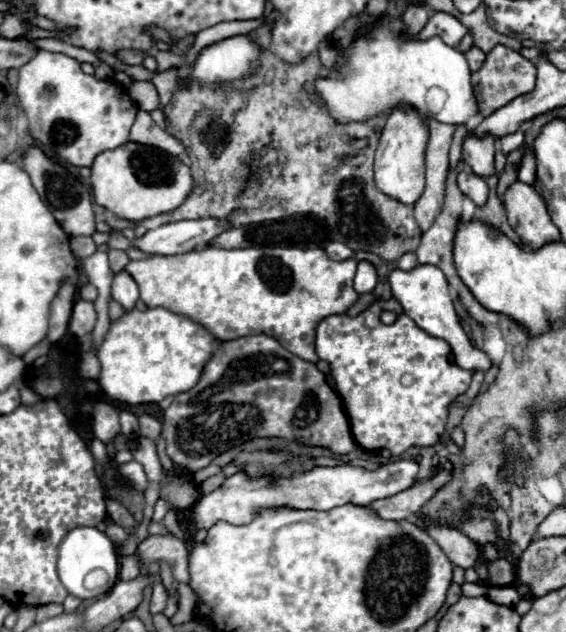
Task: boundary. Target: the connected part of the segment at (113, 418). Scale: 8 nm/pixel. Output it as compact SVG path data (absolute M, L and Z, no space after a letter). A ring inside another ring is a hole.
M96 402L96 404L94 404L92 432L94 432L94 436L100 438L104 444L110 442L114 436L120 434L118 412L116 412L108 402Z

